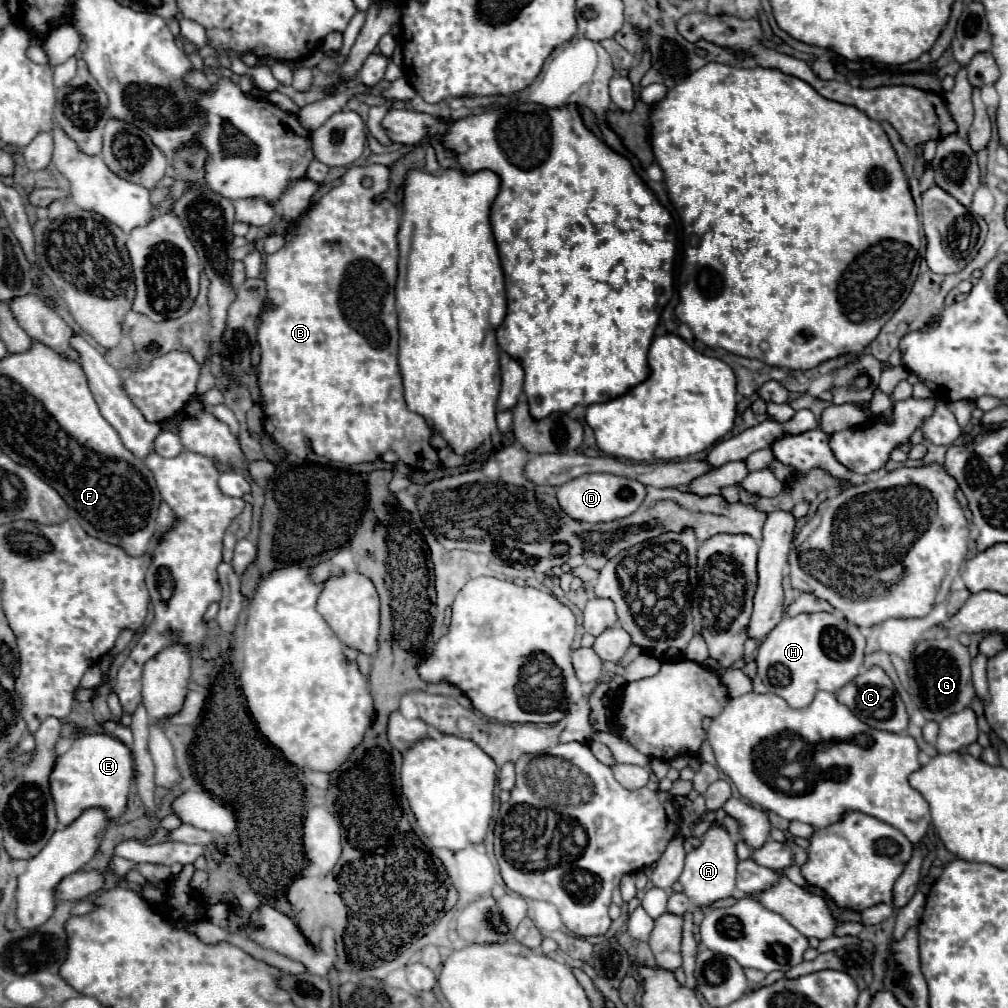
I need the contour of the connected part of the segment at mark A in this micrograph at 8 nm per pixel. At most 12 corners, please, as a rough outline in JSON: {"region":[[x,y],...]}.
{"region":[[712,824],[678,882],[698,908],[736,894],[736,844]]}

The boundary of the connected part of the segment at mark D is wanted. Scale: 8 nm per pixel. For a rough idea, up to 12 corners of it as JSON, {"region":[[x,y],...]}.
{"region":[[586,474],[556,496],[576,520],[630,516],[646,486],[626,476]]}

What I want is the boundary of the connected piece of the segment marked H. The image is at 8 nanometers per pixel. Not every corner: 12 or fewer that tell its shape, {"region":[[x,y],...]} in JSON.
{"region":[[836,614],[784,616],[758,676],[792,708],[860,674],[866,638]]}

